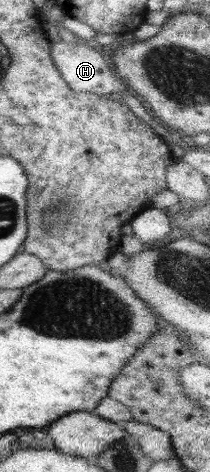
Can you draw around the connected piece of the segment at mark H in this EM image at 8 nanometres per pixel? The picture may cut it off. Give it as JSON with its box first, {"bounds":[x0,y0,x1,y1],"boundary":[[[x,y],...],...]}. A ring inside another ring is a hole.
{"bounds":[50,40,129,96],"boundary":[[[60,40],[50,45],[50,54],[53,66],[57,68],[57,72],[73,92],[93,93],[99,96],[111,92],[129,94],[125,84],[115,79],[113,71],[107,66],[103,56],[84,42],[66,43]]]}

